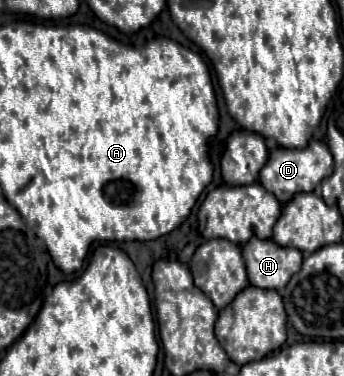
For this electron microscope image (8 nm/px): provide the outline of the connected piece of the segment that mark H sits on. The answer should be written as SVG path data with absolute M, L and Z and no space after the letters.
M272 239L248 241L242 247L248 281L260 289L280 291L302 267L304 255L294 247L280 247Z

